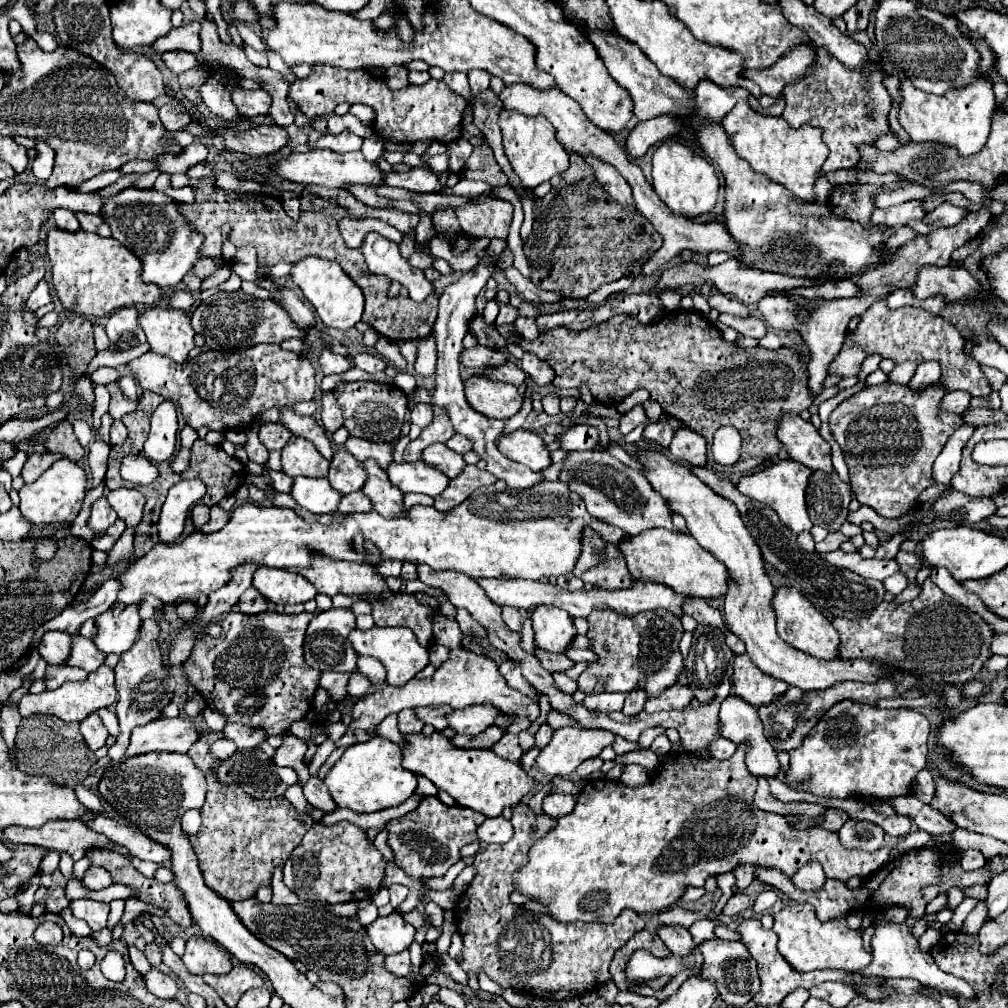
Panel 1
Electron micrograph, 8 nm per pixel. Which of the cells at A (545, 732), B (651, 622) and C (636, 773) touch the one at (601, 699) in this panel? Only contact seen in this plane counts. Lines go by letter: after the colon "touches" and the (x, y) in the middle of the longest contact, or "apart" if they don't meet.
A: apart
B: touches (607, 691)
C: apart

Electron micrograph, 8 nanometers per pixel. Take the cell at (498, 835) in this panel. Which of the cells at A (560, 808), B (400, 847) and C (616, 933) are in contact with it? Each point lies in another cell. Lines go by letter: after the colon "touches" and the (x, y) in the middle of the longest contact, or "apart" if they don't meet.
A: apart
B: touches (478, 828)
C: touches (509, 839)

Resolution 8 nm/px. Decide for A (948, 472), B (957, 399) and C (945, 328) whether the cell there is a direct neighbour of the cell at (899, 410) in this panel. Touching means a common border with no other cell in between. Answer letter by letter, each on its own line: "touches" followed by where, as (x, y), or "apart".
A: touches (940, 452)
B: touches (947, 410)
C: touches (943, 386)

